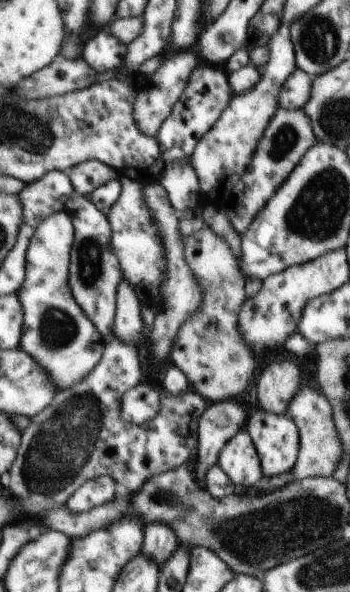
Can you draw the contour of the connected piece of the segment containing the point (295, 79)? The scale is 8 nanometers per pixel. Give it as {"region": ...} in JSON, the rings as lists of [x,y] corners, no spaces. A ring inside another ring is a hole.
{"region":[[[296,69],[284,83],[278,94],[278,106],[284,110],[303,109],[310,98],[313,77],[302,69]]]}

